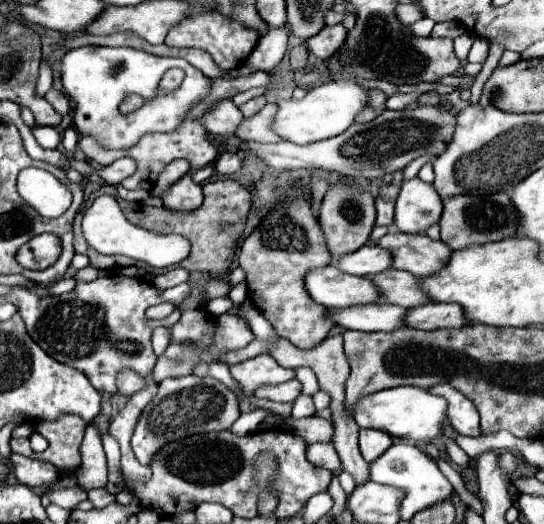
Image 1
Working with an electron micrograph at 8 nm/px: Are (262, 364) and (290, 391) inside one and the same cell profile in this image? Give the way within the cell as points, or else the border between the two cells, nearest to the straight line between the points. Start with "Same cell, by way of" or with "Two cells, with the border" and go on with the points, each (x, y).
Two cells, with the border (255, 397), (257, 389), (260, 389), (262, 386), (278, 385), (281, 383), (292, 381), (294, 378), (296, 378)

